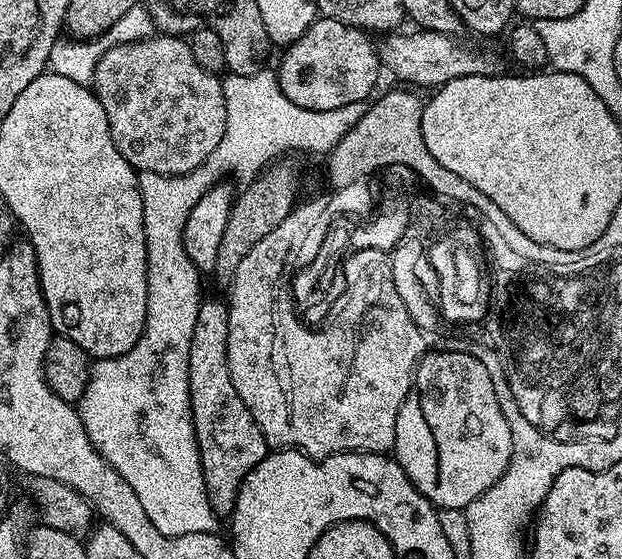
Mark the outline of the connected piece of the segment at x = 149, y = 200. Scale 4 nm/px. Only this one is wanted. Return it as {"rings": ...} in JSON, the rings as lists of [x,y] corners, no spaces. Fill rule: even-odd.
{"rings":[[[270,70],[243,76],[227,75],[222,80],[222,89],[226,103],[224,138],[220,138],[216,150],[204,158],[200,167],[183,176],[138,172],[140,198],[144,202],[144,238],[148,262],[146,325],[136,346],[132,346],[128,354],[93,361],[86,393],[78,399],[76,405],[78,413],[83,417],[84,430],[88,430],[88,438],[96,450],[122,475],[124,482],[136,490],[136,498],[140,498],[144,510],[150,512],[152,522],[156,522],[156,526],[163,530],[210,530],[220,522],[212,506],[206,503],[198,439],[190,413],[188,358],[204,293],[200,270],[186,270],[194,264],[188,258],[182,241],[188,214],[192,214],[192,208],[200,202],[200,198],[204,198],[206,191],[226,178],[229,172],[243,172],[246,178],[253,178],[271,162],[285,157],[289,148],[295,148],[298,152],[329,154],[348,134],[352,122],[359,120],[367,110],[363,102],[348,102],[348,106],[336,106],[336,110],[304,110],[304,106],[296,106],[296,102],[292,102],[288,94],[280,90],[277,75]]]}

